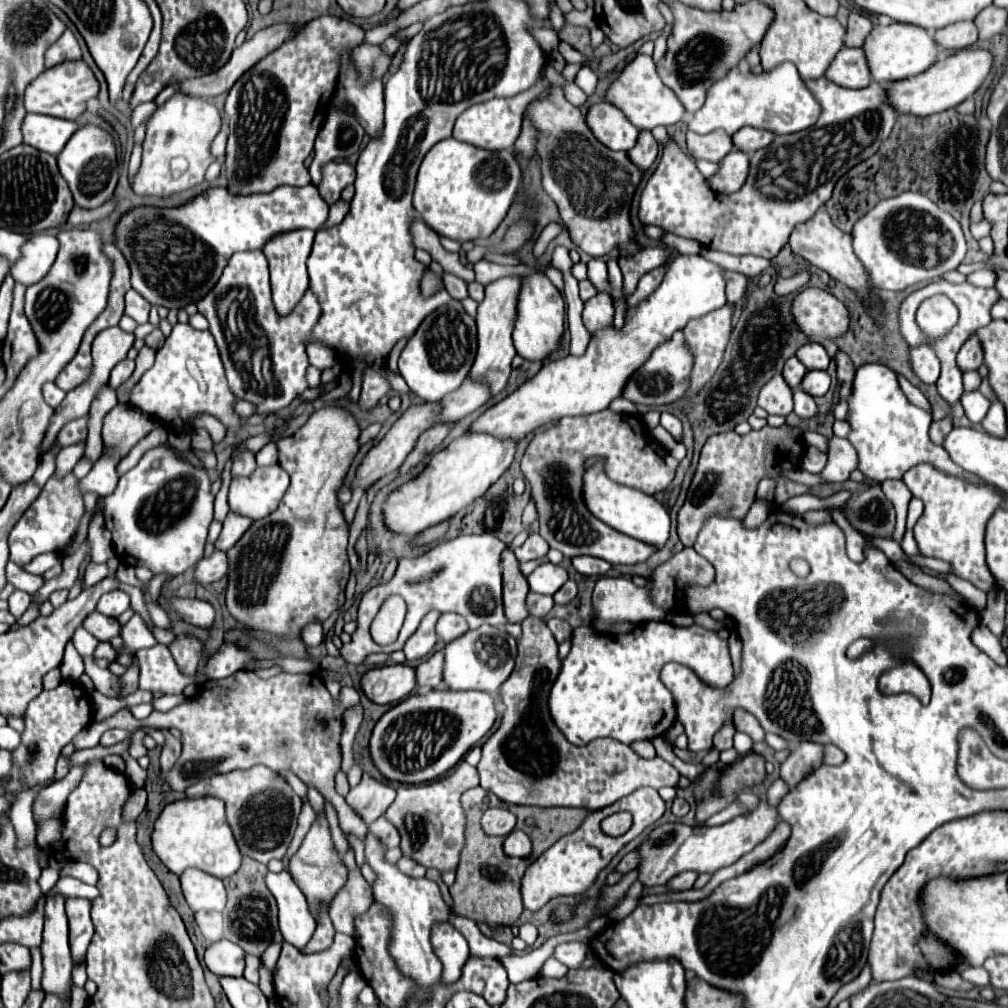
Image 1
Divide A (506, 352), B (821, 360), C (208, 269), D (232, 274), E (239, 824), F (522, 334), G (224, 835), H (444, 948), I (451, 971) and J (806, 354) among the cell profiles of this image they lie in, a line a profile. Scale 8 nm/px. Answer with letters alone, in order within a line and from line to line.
A
B J
C
D
E
F
G
H I

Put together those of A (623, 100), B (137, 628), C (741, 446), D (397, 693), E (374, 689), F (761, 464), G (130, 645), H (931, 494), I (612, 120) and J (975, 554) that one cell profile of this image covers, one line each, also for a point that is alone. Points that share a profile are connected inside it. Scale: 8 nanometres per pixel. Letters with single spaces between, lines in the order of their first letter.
A
B G
C F
D E
H J
I

